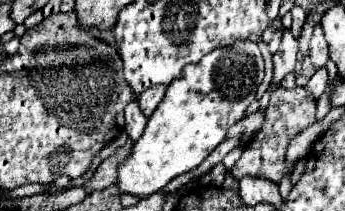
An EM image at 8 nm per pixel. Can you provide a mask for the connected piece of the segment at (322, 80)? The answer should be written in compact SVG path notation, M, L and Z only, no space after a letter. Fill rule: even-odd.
M326 68L316 70L316 74L314 74L314 76L308 80L308 84L306 84L308 92L314 96L316 102L320 100L320 96L322 96L322 92L324 92L326 86L328 86L328 74L326 74Z

